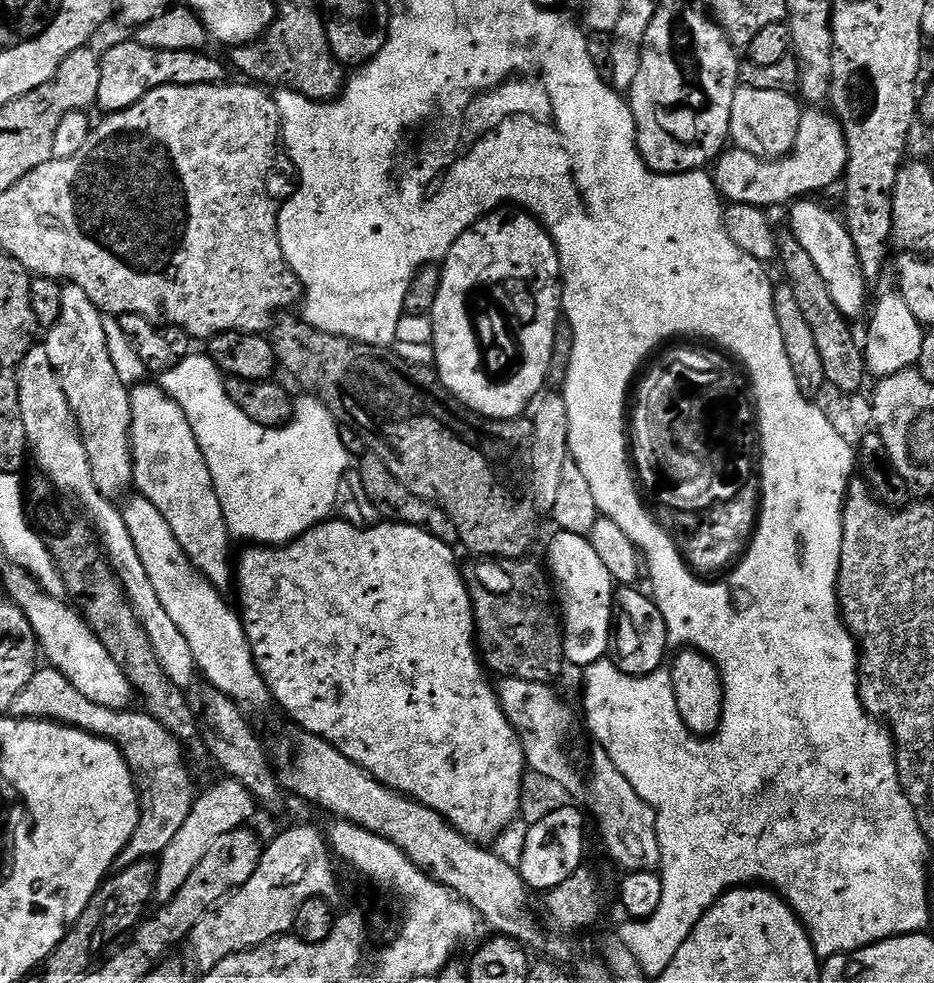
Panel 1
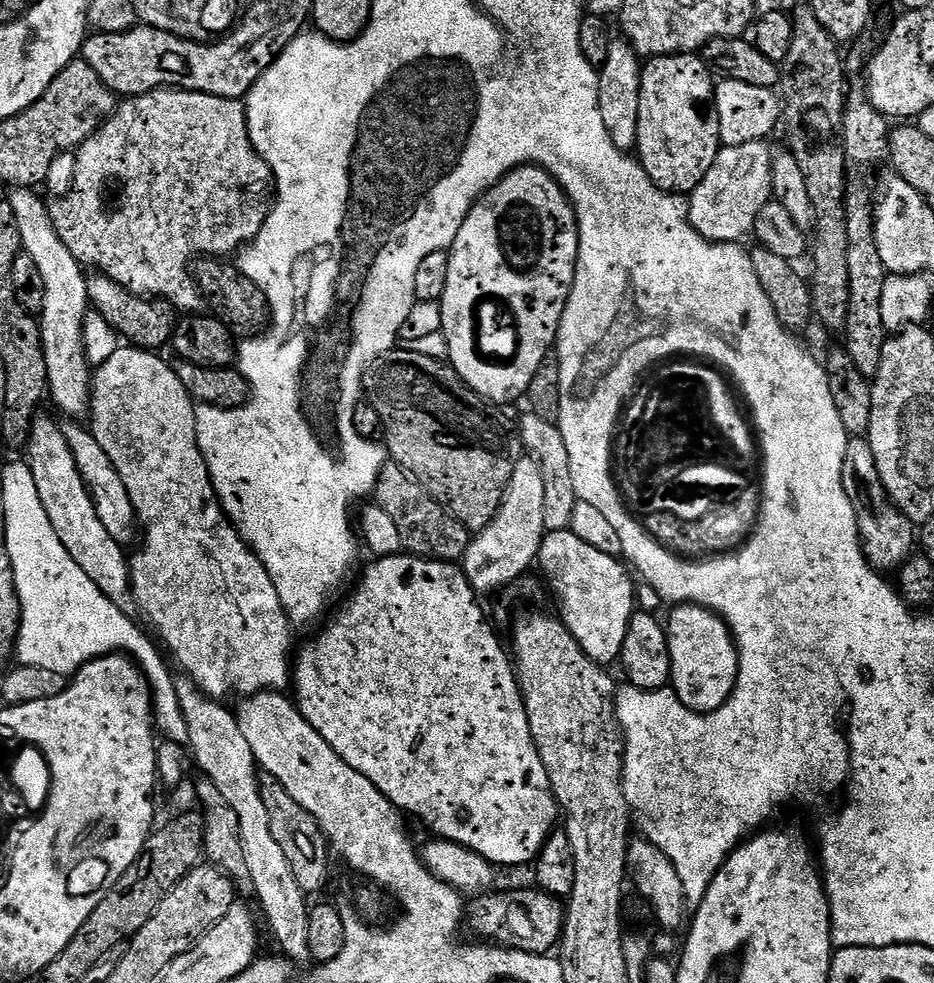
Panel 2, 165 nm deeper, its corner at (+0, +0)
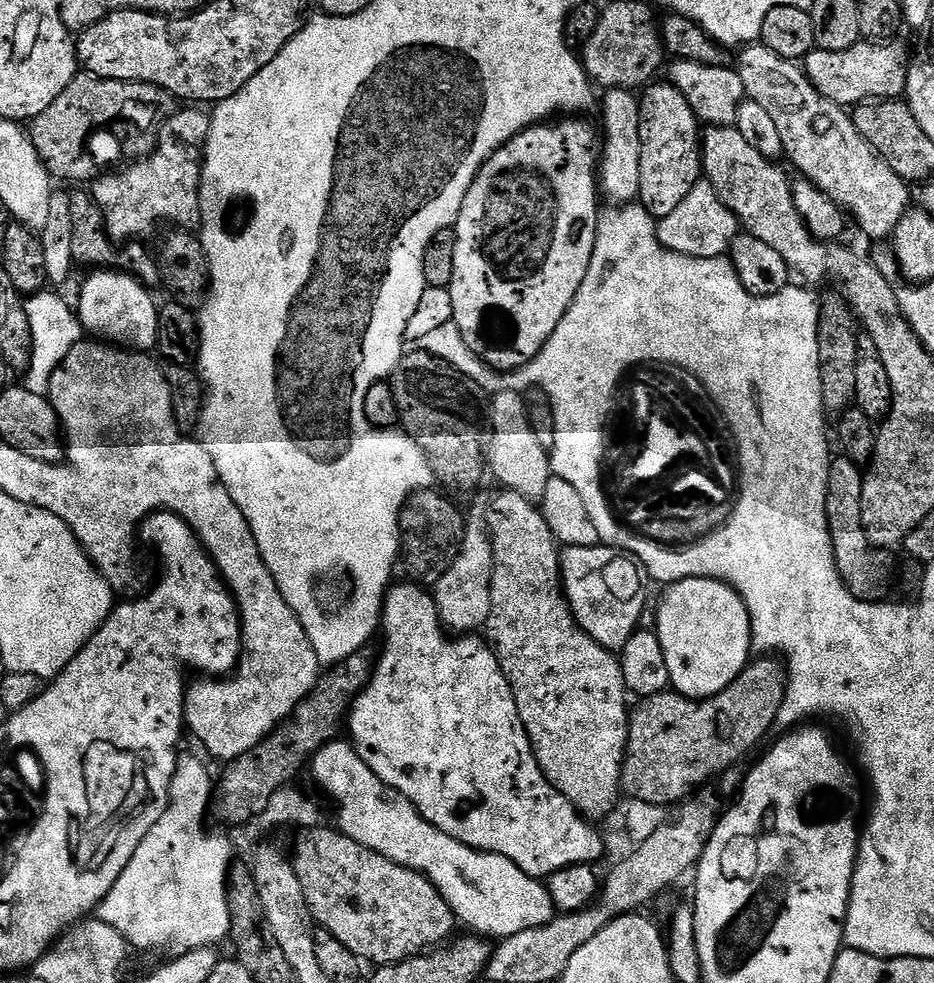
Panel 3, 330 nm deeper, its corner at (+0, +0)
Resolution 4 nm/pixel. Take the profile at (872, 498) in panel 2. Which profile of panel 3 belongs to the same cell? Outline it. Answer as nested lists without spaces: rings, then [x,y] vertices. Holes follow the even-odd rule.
[[[837,455],[828,465],[828,493],[826,494],[826,514],[828,529],[832,535],[832,548],[836,552],[836,562],[844,584],[859,600],[884,602],[892,592],[892,579],[896,576],[896,560],[887,548],[873,548],[868,542],[868,535],[862,522],[862,486],[864,485],[865,469],[846,455]]]

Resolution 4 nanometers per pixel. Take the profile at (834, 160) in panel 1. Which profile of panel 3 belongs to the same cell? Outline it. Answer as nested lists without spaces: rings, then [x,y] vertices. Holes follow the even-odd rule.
[[[701,182],[682,198],[672,213],[666,214],[659,221],[658,231],[660,242],[671,252],[680,256],[693,256],[694,258],[714,258],[723,256],[732,247],[732,241],[741,231],[741,224],[728,207],[717,196],[714,186]]]

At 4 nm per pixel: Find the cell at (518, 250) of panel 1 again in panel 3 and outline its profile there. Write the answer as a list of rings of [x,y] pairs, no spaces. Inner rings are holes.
[[[564,118],[559,122],[534,124],[524,132],[519,132],[510,142],[503,144],[472,179],[472,185],[470,190],[466,190],[462,210],[454,225],[456,241],[452,244],[452,285],[449,286],[446,295],[450,301],[451,319],[462,332],[462,338],[470,350],[490,367],[497,368],[502,373],[515,372],[517,368],[526,366],[544,349],[550,334],[554,334],[558,322],[562,322],[562,318],[570,310],[570,302],[574,302],[578,286],[582,286],[586,278],[586,270],[590,270],[590,258],[594,254],[596,228],[600,225],[602,203],[600,204],[601,197],[598,195],[598,128],[597,125],[595,128],[584,120],[587,119]]]

